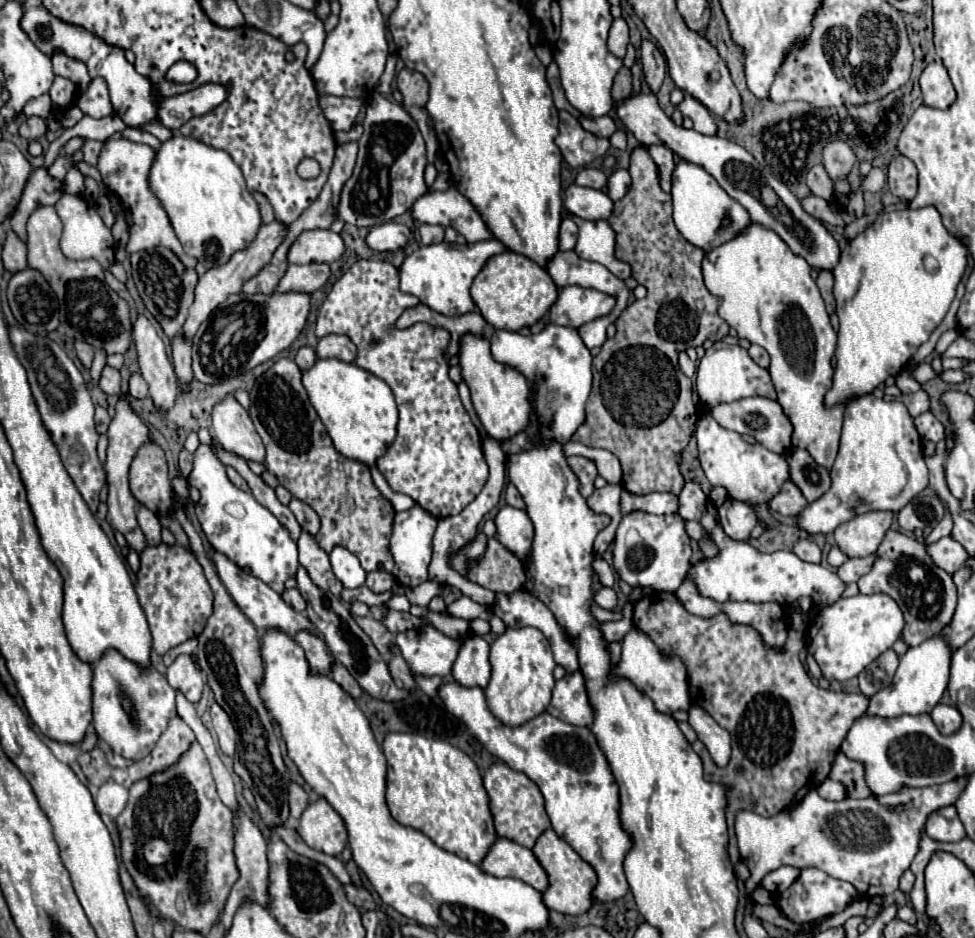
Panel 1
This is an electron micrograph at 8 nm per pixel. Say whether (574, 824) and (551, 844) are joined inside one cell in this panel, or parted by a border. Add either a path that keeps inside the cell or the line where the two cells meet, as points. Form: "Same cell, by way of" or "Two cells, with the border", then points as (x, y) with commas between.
Two cells, with the border (551, 828), (554, 828), (555, 833), (563, 841), (569, 843), (581, 856), (581, 859), (590, 863), (597, 872), (598, 883), (593, 891), (594, 902)

